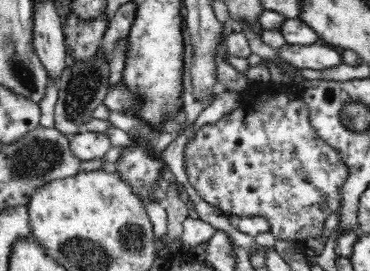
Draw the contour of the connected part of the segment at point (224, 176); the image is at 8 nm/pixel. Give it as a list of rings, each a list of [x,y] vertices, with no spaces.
[[[251,84],[241,92],[239,92],[238,101],[242,103],[241,106],[224,115],[218,122],[213,124],[205,124],[196,134],[195,138],[186,144],[184,148],[184,167],[188,175],[189,182],[195,188],[196,193],[199,194],[205,202],[216,206],[225,215],[239,216],[241,218],[249,218],[252,216],[263,216],[269,224],[269,232],[277,240],[286,240],[300,246],[302,249],[309,238],[322,238],[325,228],[325,220],[333,212],[338,212],[342,207],[342,186],[349,176],[349,167],[340,156],[339,151],[332,146],[329,146],[312,127],[310,121],[310,110],[304,98],[297,93],[290,90],[279,92],[271,96],[266,96],[267,91],[262,91],[262,99],[257,98],[260,95],[260,86],[258,84]]]

